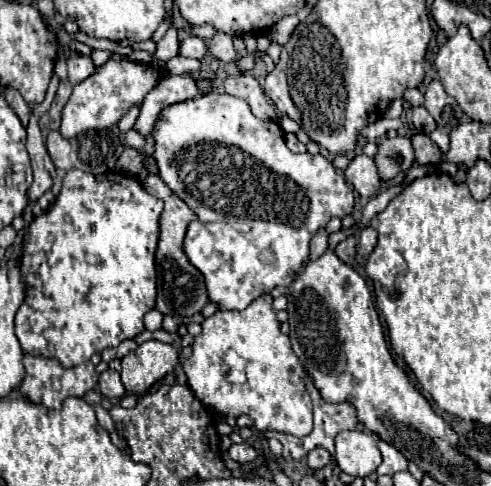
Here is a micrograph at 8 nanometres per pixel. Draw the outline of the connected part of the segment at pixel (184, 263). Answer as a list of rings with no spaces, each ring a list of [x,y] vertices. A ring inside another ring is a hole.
[[[150,172],[148,178],[144,180],[144,188],[160,198],[164,202],[164,210],[160,214],[160,240],[158,240],[158,250],[156,250],[156,274],[158,274],[158,298],[156,298],[156,308],[162,314],[178,314],[178,316],[192,316],[198,314],[206,302],[208,302],[208,294],[206,294],[206,286],[204,286],[204,278],[202,274],[188,262],[184,250],[182,250],[182,242],[184,242],[184,234],[186,228],[190,224],[190,220],[194,218],[194,212],[184,204],[184,200],[180,200],[162,180],[156,172]]]

